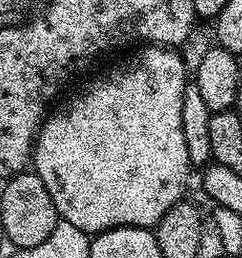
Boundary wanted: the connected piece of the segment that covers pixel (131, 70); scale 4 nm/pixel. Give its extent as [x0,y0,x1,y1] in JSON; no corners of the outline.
[32,44,192,236]

